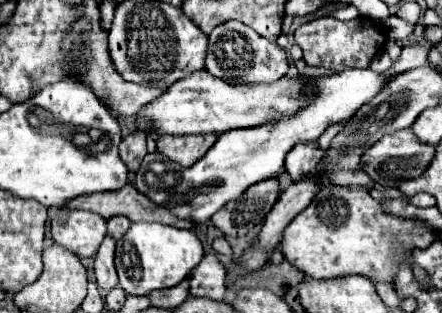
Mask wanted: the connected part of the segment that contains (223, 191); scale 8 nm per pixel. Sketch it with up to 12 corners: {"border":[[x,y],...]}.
{"border":[[371,69],[315,79],[307,109],[221,133],[183,169],[147,153],[135,187],[203,223],[277,177],[295,143],[349,121],[389,79]]}

